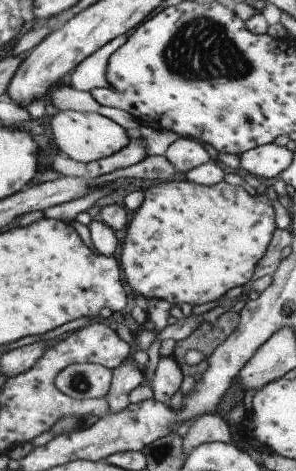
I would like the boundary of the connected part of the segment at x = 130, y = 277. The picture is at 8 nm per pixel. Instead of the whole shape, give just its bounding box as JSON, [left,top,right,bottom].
[116,180,276,306]

